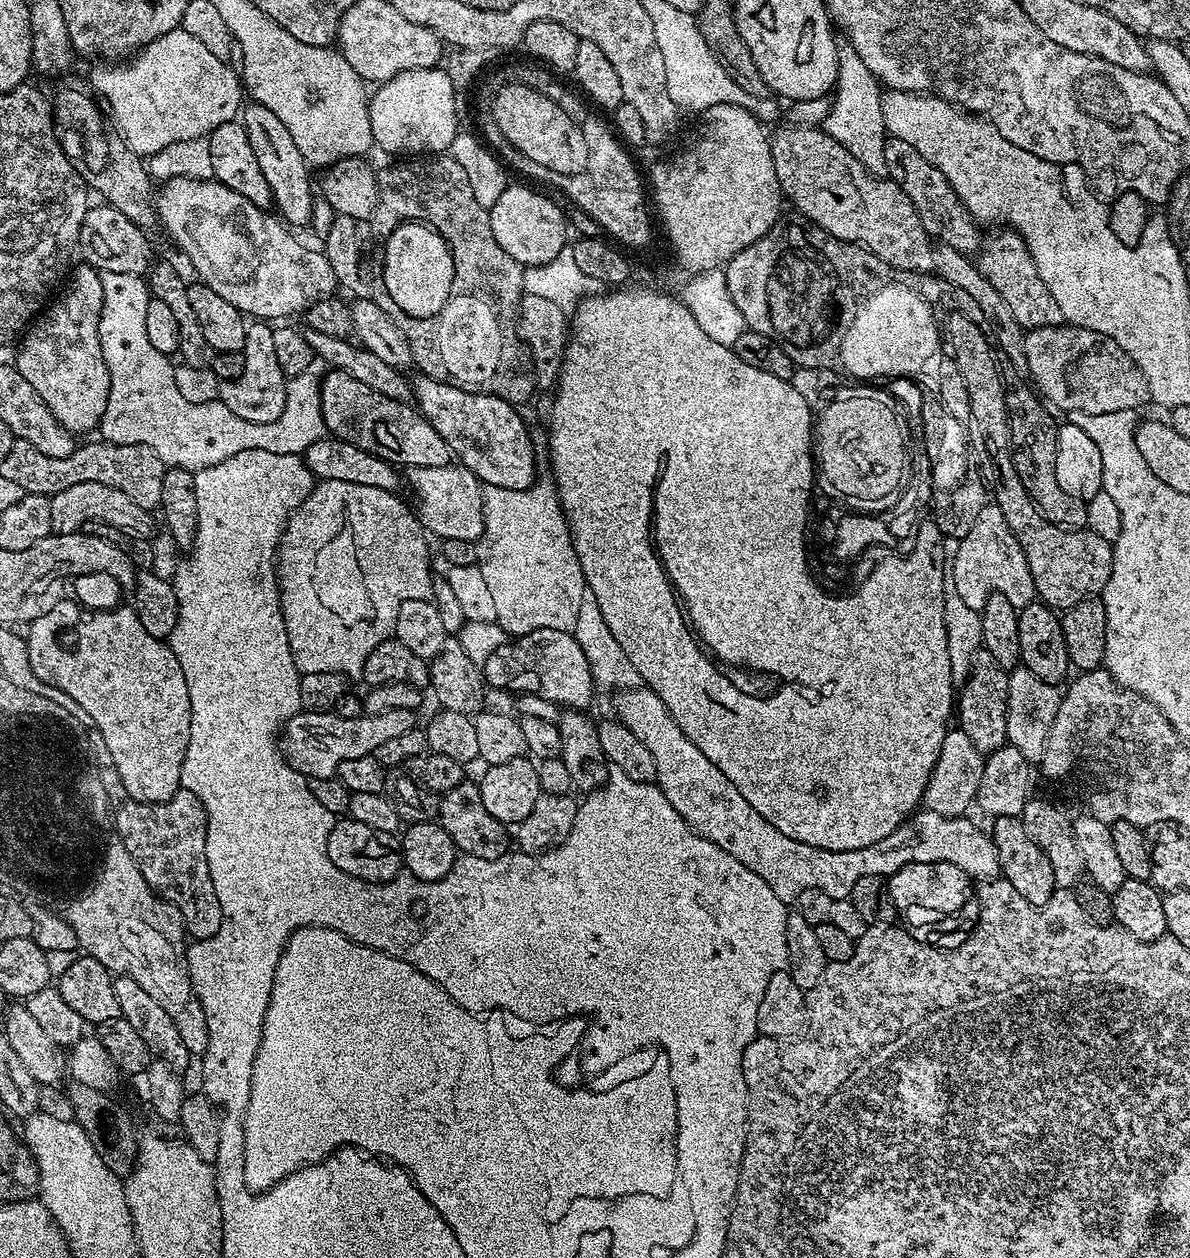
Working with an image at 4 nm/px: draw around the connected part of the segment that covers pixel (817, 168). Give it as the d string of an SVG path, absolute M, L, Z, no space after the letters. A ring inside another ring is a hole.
M783 126L777 132L771 133L772 157L774 158L774 174L780 183L781 193L792 199L799 215L809 224L816 224L822 231L834 238L845 240L851 244L861 244L870 254L882 258L891 268L901 268L906 271L931 273L936 267L934 241L922 226L922 218L918 218L918 210L906 198L906 190L892 180L880 174L867 172L846 150L844 144L839 144L830 138L823 127L798 128Z

